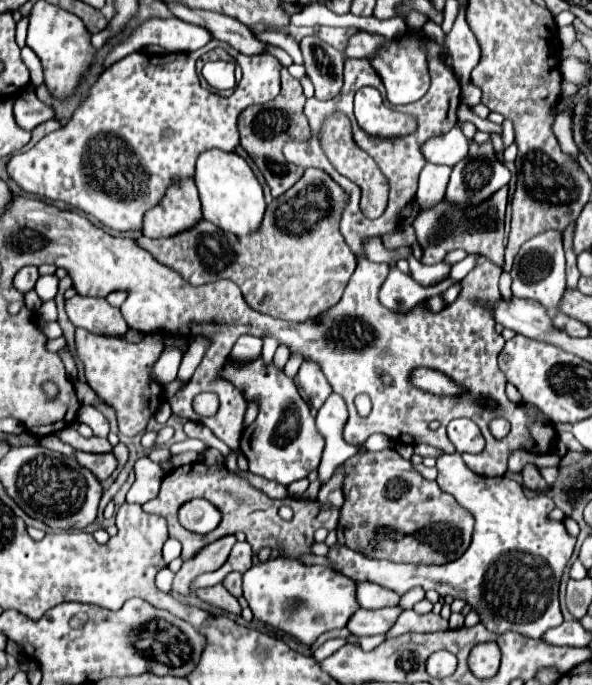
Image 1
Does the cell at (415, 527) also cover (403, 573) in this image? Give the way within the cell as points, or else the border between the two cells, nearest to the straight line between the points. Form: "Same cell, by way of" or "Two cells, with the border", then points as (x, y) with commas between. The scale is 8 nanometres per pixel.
Two cells, with the border (353, 550), (361, 552), (367, 558), (427, 566), (454, 562), (457, 558), (461, 558), (465, 552)

